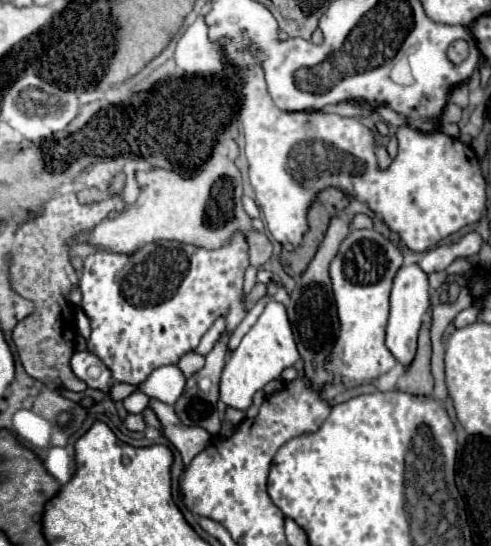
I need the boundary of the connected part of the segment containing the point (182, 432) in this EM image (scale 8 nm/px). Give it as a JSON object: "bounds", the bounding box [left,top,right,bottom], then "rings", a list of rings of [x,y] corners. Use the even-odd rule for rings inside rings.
{"bounds":[149,398,211,466],"rings":[[[149,398],[149,408],[155,412],[155,416],[159,418],[161,422],[161,430],[163,430],[163,436],[179,450],[181,458],[183,458],[183,466],[189,466],[191,460],[209,444],[211,440],[211,434],[207,430],[201,430],[201,428],[189,428],[185,426],[173,406],[165,404],[165,402],[159,402],[155,398]]]}

